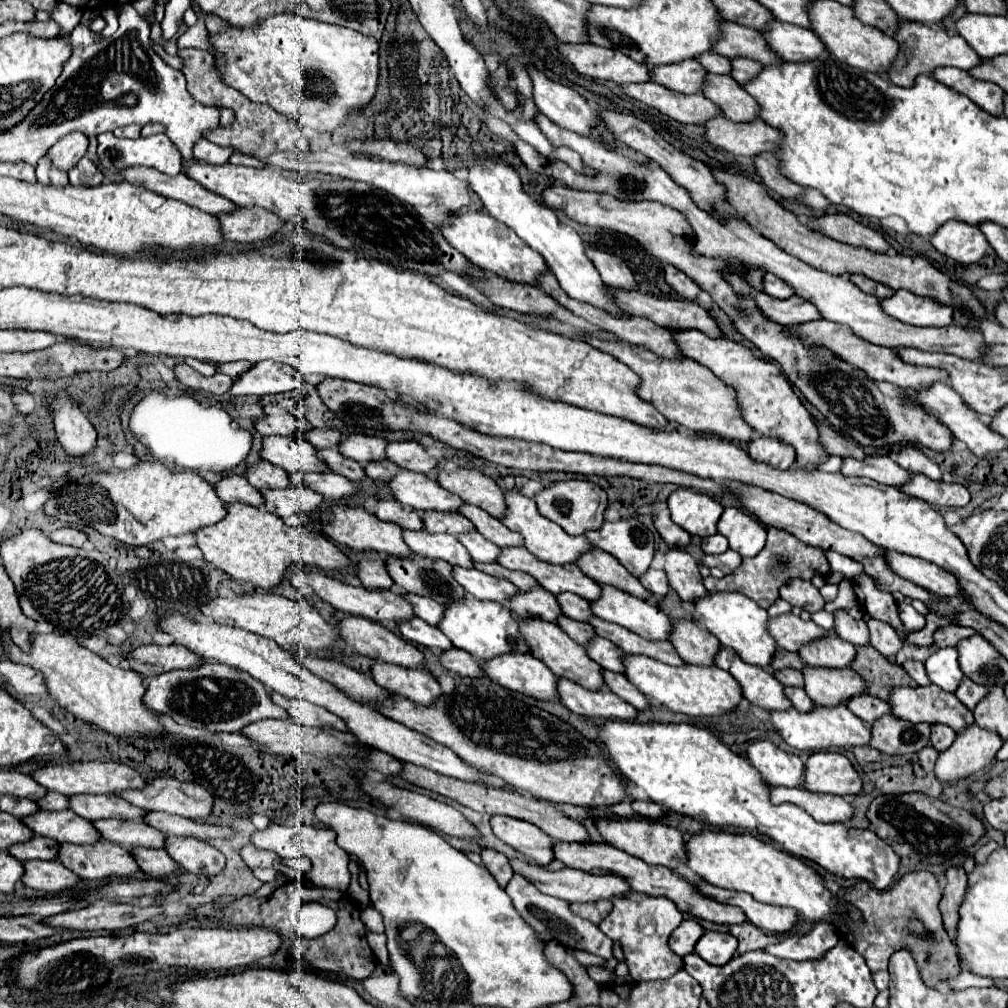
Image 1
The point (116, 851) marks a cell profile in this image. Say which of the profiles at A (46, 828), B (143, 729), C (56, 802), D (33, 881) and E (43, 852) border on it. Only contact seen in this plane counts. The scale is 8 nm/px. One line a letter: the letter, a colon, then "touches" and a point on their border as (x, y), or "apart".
A: touches (81, 843)
B: apart
C: apart
D: touches (69, 869)
E: touches (58, 851)

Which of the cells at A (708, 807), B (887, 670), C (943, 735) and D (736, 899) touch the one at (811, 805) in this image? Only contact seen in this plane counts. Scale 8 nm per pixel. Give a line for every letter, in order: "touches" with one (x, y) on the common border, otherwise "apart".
A: touches (803, 810)
B: apart
C: apart
D: apart

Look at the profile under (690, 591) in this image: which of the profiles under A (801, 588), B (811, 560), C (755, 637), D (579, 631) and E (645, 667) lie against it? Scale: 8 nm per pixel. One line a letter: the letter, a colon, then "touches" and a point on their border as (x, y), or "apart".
A: apart
B: touches (705, 586)
C: touches (700, 598)
D: apart
E: apart

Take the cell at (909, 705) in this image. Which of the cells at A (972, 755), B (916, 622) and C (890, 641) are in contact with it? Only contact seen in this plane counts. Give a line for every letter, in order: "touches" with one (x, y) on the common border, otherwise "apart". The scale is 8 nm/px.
A: touches (966, 728)
B: apart
C: apart

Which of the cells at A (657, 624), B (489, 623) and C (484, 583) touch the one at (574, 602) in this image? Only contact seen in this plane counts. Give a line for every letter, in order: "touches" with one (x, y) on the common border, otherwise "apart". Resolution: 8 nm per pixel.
A: touches (591, 609)
B: apart
C: apart

